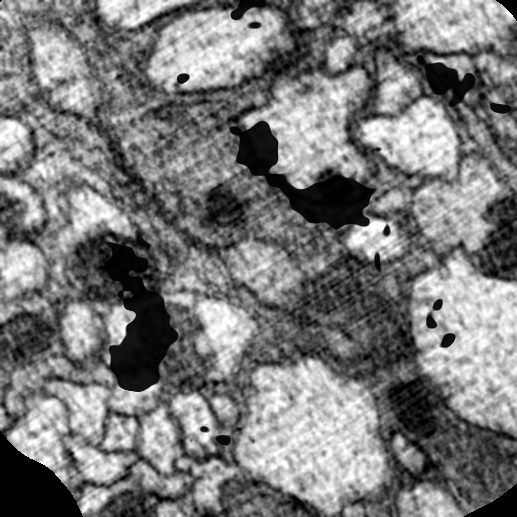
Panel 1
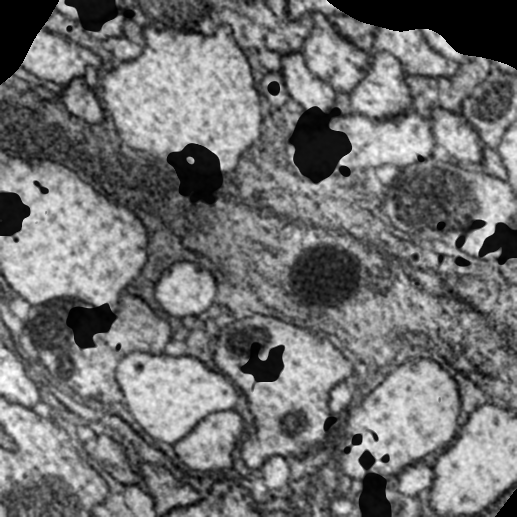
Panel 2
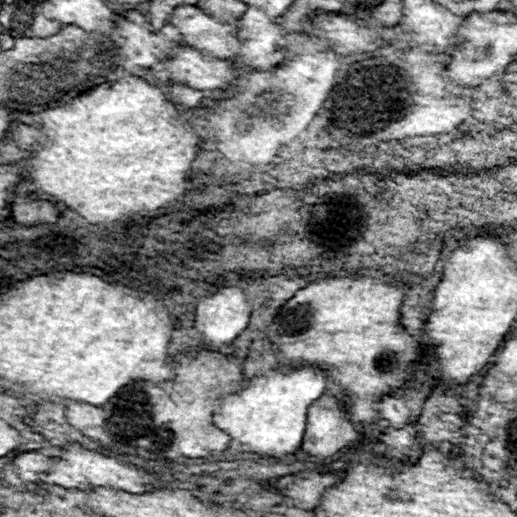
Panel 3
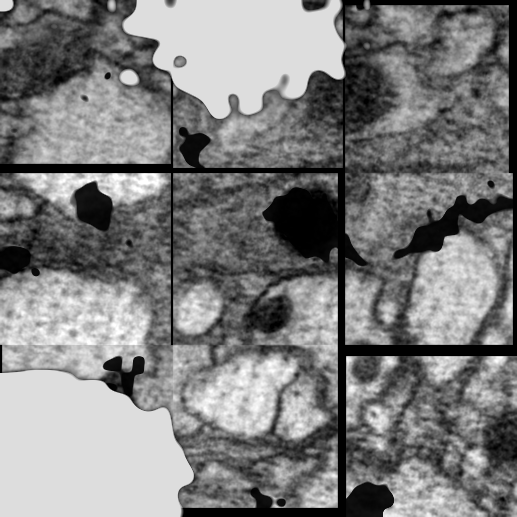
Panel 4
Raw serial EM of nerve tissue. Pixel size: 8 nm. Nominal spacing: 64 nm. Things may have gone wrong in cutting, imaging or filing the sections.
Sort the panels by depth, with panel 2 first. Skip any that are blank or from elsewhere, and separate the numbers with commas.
2, 4, 3, 1

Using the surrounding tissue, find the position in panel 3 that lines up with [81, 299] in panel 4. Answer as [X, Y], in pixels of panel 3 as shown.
[104, 303]

